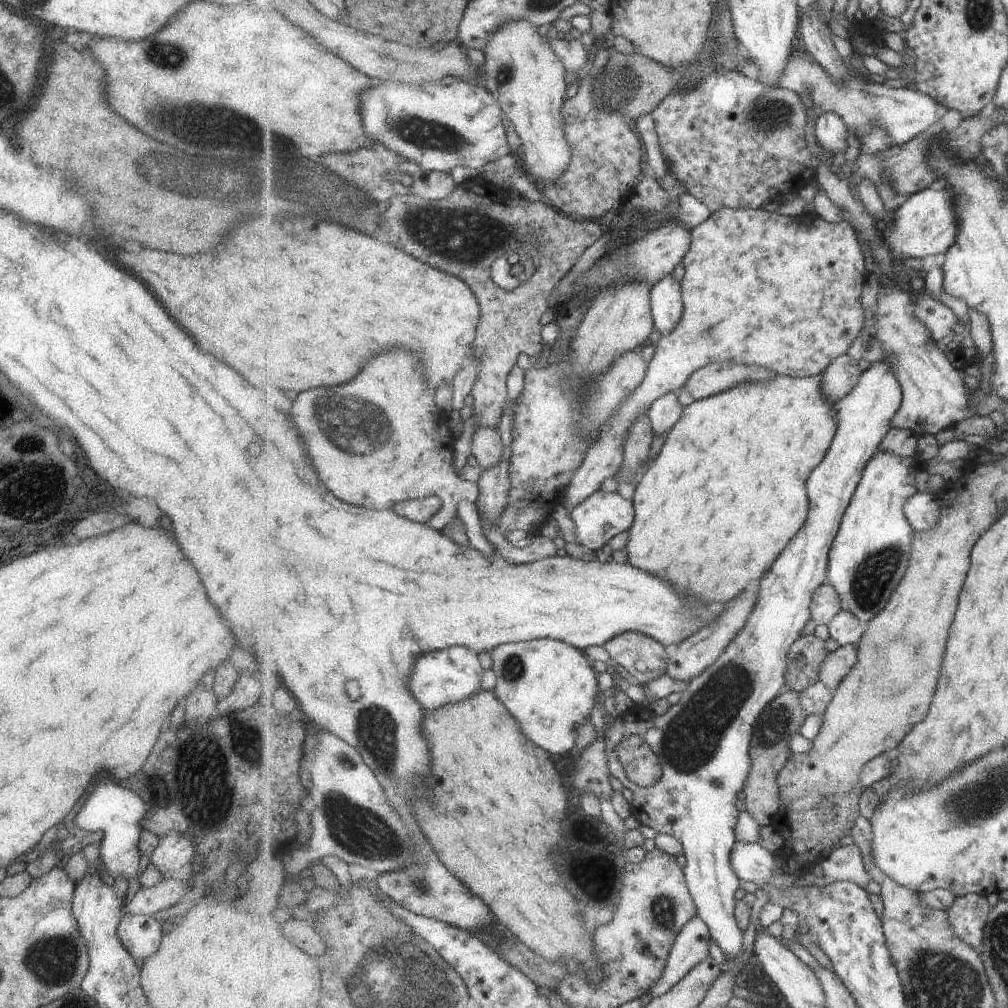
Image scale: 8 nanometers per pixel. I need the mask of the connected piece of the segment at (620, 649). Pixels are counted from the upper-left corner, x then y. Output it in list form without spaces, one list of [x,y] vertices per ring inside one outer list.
[[[640,632],[618,634],[604,644],[604,649],[632,675],[634,683],[641,685],[661,678],[670,659],[664,644]]]

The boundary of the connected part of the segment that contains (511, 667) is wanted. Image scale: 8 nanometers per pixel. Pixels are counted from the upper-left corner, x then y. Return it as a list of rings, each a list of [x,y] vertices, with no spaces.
[[[542,638],[505,643],[491,654],[496,686],[493,692],[518,720],[521,730],[553,756],[565,756],[576,746],[577,727],[591,720],[601,691],[598,673],[585,653],[568,642]]]

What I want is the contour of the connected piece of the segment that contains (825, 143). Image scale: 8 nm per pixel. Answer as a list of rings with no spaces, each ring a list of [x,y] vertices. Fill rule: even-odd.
[[[835,113],[821,114],[815,124],[815,136],[823,149],[833,154],[844,154],[849,138],[848,126],[841,115]]]

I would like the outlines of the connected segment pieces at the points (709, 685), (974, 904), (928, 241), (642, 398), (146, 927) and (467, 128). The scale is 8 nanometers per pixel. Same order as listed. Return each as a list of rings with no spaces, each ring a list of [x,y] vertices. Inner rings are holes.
[[[877,361],[863,372],[860,383],[853,392],[835,404],[838,420],[836,436],[824,461],[808,478],[808,521],[781,553],[767,578],[761,578],[756,607],[744,629],[729,643],[721,658],[689,682],[681,692],[680,700],[662,715],[647,718],[647,712],[641,714],[636,708],[631,708],[619,716],[613,715],[613,718],[608,720],[605,742],[611,774],[633,793],[631,811],[641,824],[651,827],[657,833],[673,835],[684,846],[686,866],[683,869],[698,908],[698,915],[708,924],[712,938],[725,951],[730,963],[744,953],[744,930],[739,928],[737,922],[738,900],[735,898],[742,880],[733,870],[731,854],[738,840],[736,826],[741,814],[735,804],[739,799],[739,792],[744,792],[752,769],[750,750],[757,719],[786,689],[789,649],[803,636],[804,628],[812,619],[812,598],[816,590],[828,582],[829,557],[846,510],[860,485],[861,477],[864,476],[865,467],[876,456],[884,438],[893,428],[892,420],[900,412],[903,400],[904,390],[887,361]],[[635,735],[643,737],[662,762],[661,780],[650,787],[641,787],[631,782],[616,753],[618,742]]]
[[[969,893],[957,897],[947,911],[953,930],[969,946],[976,948],[979,954],[984,945],[984,928],[988,924],[988,916],[992,909],[993,906],[989,904],[985,895]]]
[[[947,188],[939,191],[925,189],[911,195],[892,214],[884,230],[885,243],[888,248],[903,258],[925,258],[931,254],[944,255],[952,248],[959,234],[959,223],[956,222],[956,195]]]
[[[724,208],[712,213],[706,221],[697,225],[692,230],[692,244],[689,252],[685,255],[683,266],[685,266],[686,275],[682,280],[682,297],[684,300],[684,313],[681,319],[681,324],[668,335],[663,335],[659,340],[659,344],[655,348],[655,353],[650,361],[648,368],[648,376],[645,377],[643,384],[635,390],[635,393],[616,410],[612,416],[612,421],[604,426],[604,432],[588,451],[579,470],[573,475],[571,484],[565,490],[565,501],[568,504],[567,508],[573,510],[578,507],[583,501],[586,501],[593,493],[596,493],[601,488],[601,483],[608,478],[615,477],[620,468],[624,465],[624,446],[629,438],[631,425],[638,420],[640,415],[643,415],[649,410],[653,403],[665,394],[674,392],[678,393],[681,386],[685,386],[692,374],[704,366],[713,363],[725,364],[729,361],[737,361],[742,365],[759,365],[771,370],[774,370],[778,375],[788,377],[816,377],[825,372],[825,369],[832,364],[836,358],[843,357],[847,354],[847,350],[853,346],[853,342],[860,336],[863,328],[863,322],[866,322],[865,310],[863,310],[863,286],[867,282],[867,262],[865,262],[865,254],[861,248],[862,242],[855,238],[854,226],[849,221],[840,223],[826,223],[821,216],[814,212],[803,212],[799,216],[788,217],[772,213],[760,209],[732,209]]]
[[[123,914],[116,926],[116,935],[126,951],[136,960],[155,954],[164,926],[153,915]]]
[[[379,80],[379,84],[360,94],[360,111],[364,117],[364,132],[375,144],[387,147],[431,172],[451,172],[455,166],[468,166],[478,172],[483,171],[493,160],[507,156],[507,130],[503,128],[504,112],[500,102],[485,88],[485,86],[466,84],[456,81],[450,85],[442,83],[427,83],[415,85],[399,81]]]

